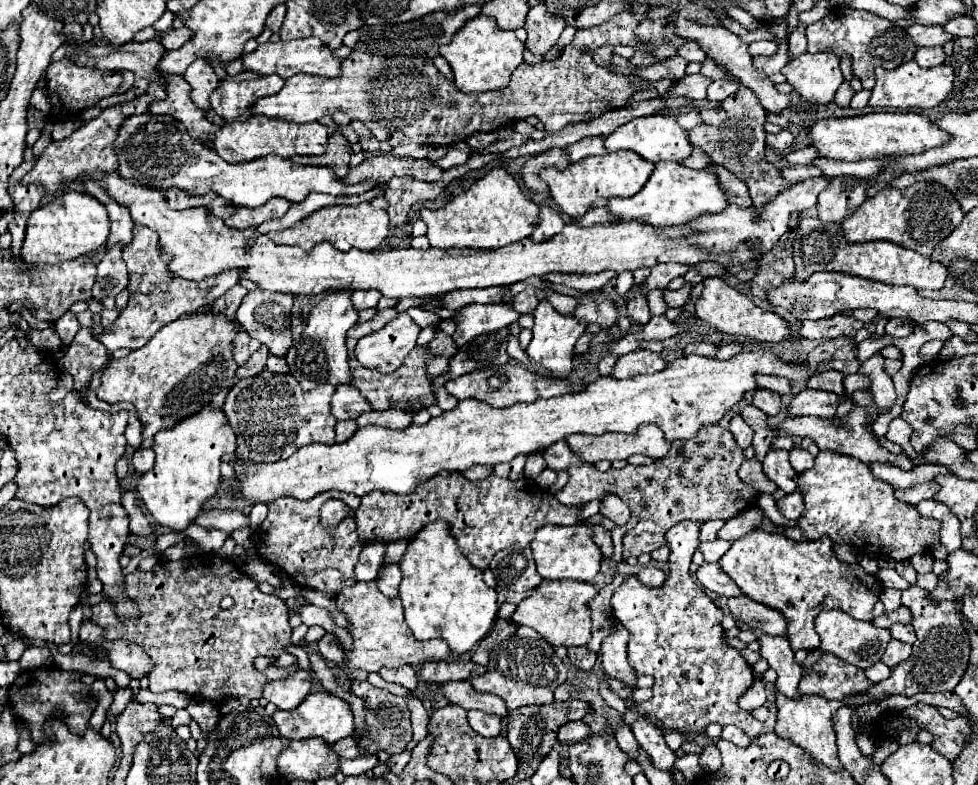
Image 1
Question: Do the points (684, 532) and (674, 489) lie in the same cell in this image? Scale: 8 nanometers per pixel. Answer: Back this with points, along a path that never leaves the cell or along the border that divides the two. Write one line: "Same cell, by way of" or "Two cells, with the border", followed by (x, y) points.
Two cells, with the border (667, 544), (666, 534), (670, 532), (671, 527), (674, 527), (675, 525), (678, 525), (680, 522), (683, 521), (696, 521), (698, 524), (702, 524)

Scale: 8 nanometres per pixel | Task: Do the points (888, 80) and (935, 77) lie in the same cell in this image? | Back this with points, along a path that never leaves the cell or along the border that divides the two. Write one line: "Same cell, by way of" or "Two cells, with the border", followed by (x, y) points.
Same cell, by way of (921, 80)

